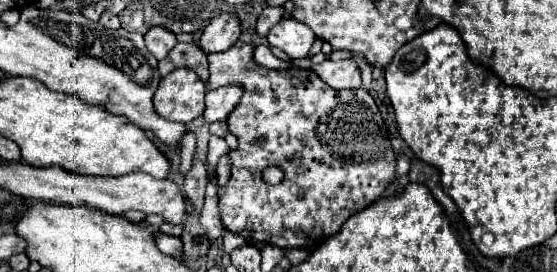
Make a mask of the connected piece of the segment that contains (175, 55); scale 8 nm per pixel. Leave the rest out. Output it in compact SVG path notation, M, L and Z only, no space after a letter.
M177 43L177 45L169 51L169 55L158 62L158 71L161 77L164 77L167 73L173 71L173 69L177 69L177 67L195 69L203 83L207 83L207 79L209 79L207 55L205 55L203 49L199 49L199 46L195 43Z

